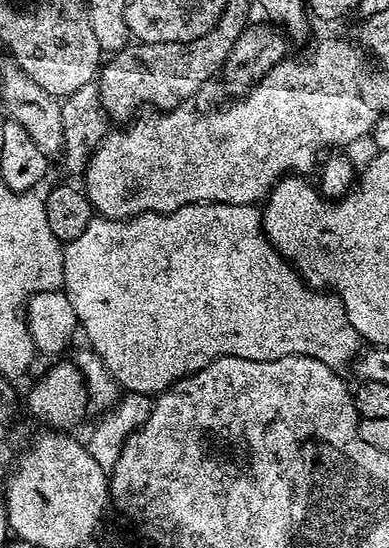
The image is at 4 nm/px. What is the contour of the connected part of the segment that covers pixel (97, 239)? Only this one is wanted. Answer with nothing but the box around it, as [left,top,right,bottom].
[62,203,362,397]

